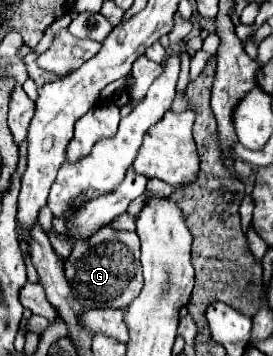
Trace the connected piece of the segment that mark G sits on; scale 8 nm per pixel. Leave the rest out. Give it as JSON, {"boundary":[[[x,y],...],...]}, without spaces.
{"boundary":[[[110,226],[100,228],[90,240],[74,244],[72,254],[64,262],[64,274],[70,284],[72,296],[84,310],[90,308],[118,308],[124,310],[134,296],[142,290],[142,268],[140,268],[140,240],[136,232],[112,230]]]}

